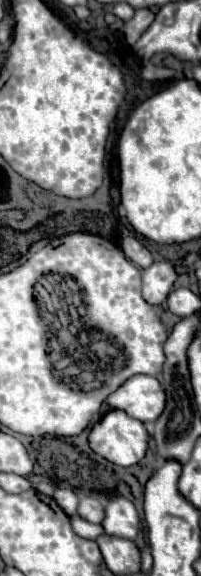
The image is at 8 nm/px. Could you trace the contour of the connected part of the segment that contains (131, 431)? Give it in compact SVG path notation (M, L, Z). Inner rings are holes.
M110 410L90 430L90 448L118 466L138 464L148 450L148 432L144 422L128 416L124 410Z

